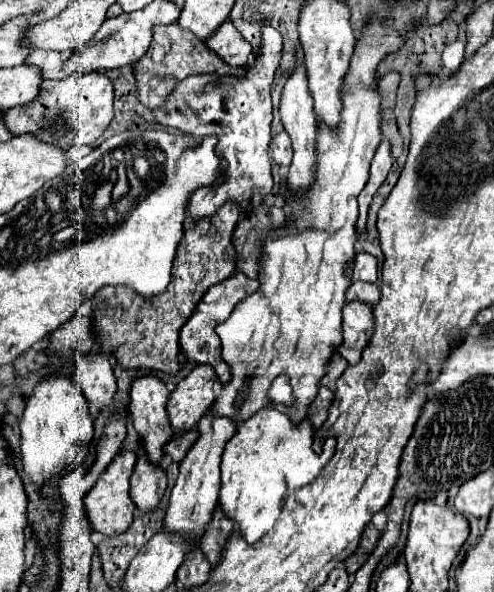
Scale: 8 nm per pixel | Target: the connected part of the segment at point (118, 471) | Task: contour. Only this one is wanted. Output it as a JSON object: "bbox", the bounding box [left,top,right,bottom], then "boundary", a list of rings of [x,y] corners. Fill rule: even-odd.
{"bbox":[84,451,138,537],"boundary":[[[120,451],[114,457],[114,461],[106,467],[106,473],[98,479],[98,483],[90,489],[90,493],[84,499],[86,511],[88,511],[90,521],[92,521],[92,527],[96,531],[108,535],[108,537],[118,537],[118,535],[126,533],[126,529],[134,521],[136,505],[130,499],[130,477],[134,473],[136,459],[138,459],[138,453],[136,451]]]}

